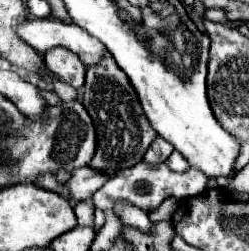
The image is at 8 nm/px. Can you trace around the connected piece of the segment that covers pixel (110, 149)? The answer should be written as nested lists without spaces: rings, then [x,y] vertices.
[[[107,55],[101,59],[101,63],[87,69],[83,85],[83,105],[89,111],[97,131],[97,151],[89,165],[109,175],[115,175],[125,167],[137,165],[143,159],[147,147],[157,137],[157,131],[149,125],[141,103],[137,101],[137,93],[133,93],[129,79],[113,61],[113,57]]]

